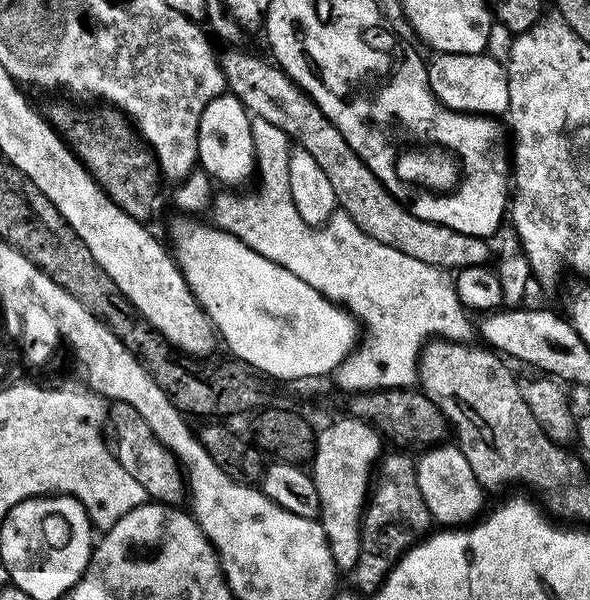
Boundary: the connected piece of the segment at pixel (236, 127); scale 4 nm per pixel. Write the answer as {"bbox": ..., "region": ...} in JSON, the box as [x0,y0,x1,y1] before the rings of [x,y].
{"bbox":[198,94,256,186],"region":[[[231,94],[213,96],[204,106],[198,123],[198,158],[200,168],[211,180],[222,186],[242,184],[256,172],[254,139],[252,138],[252,116]]]}

